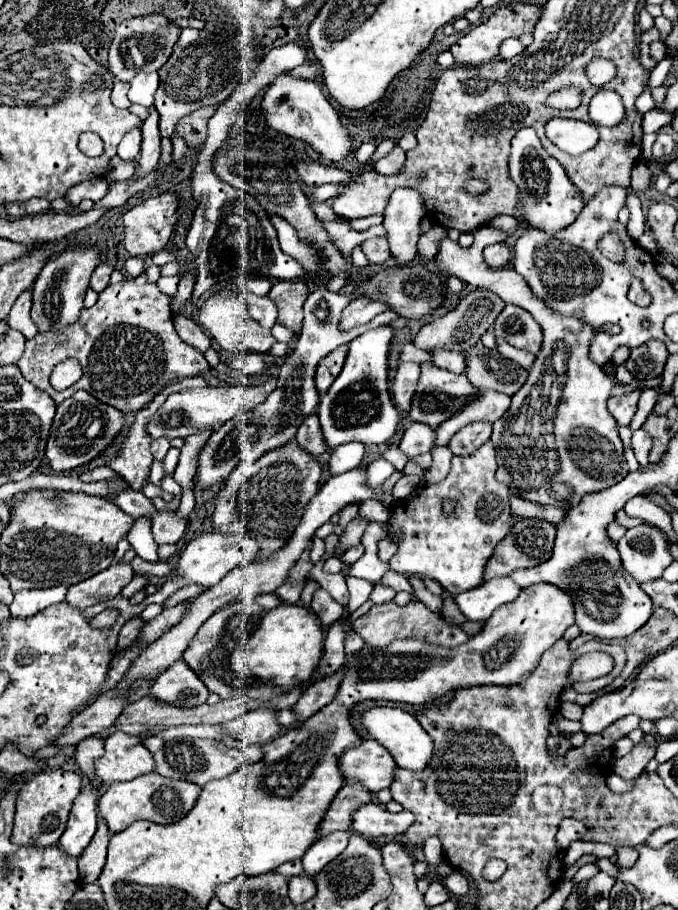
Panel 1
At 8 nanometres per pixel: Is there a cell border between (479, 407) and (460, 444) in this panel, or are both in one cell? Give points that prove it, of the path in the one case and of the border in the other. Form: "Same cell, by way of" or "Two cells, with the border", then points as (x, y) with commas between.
Two cells, with the border (447, 446), (448, 442), (452, 439), (452, 436), (455, 436), (464, 426), (472, 425), (474, 422), (489, 422), (490, 424), (492, 424)

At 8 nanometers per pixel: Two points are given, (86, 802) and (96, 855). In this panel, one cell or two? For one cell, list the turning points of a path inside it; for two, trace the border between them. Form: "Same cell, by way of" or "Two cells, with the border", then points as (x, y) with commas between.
Two cells, with the border (77, 859), (88, 847), (96, 833), (98, 816)

